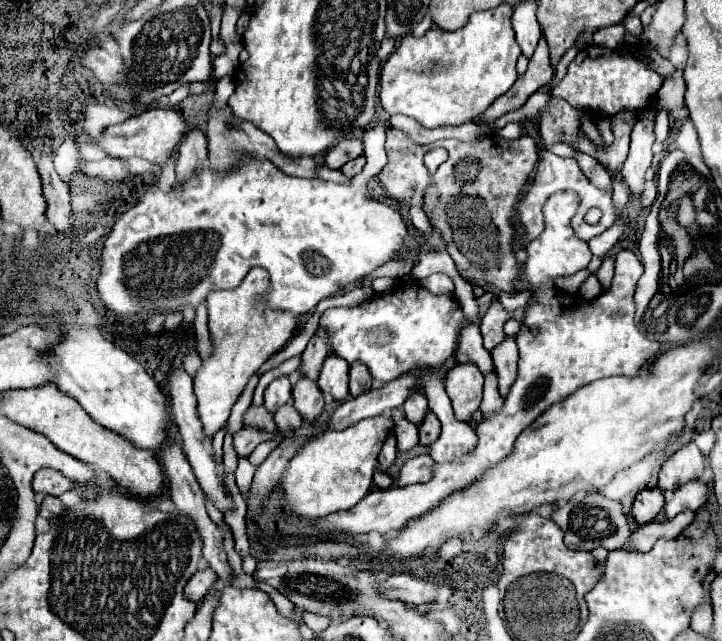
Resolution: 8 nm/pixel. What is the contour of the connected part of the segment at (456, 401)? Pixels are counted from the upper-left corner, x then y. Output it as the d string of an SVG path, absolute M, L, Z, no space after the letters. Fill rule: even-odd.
M456 364L452 370L448 370L444 384L446 384L446 394L452 400L452 408L454 408L456 418L460 422L470 422L472 414L480 408L480 402L482 402L482 386L484 386L482 372L474 364Z

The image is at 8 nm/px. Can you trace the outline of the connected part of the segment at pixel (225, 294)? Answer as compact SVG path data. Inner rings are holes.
M252 268L240 286L230 290L212 290L208 302L208 328L212 334L214 354L202 362L196 378L194 392L198 396L198 416L204 424L204 432L214 436L228 420L234 402L240 398L250 376L276 352L280 352L298 332L300 318L266 308L262 296L270 290L270 278L264 268Z

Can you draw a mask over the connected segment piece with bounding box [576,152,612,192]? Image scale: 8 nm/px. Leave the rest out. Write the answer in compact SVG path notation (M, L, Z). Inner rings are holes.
M576 154L576 162L582 170L582 174L600 190L612 192L612 176L608 174L608 170L604 170L604 166L600 166L592 156L588 154Z

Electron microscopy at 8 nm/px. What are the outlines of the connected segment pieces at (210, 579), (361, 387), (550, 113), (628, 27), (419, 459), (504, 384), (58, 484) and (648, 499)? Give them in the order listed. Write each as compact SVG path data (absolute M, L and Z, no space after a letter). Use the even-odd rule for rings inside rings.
M206 568L206 570L202 570L202 572L196 572L196 574L188 580L188 584L184 586L184 598L192 600L192 602L200 602L200 600L208 594L208 590L212 588L212 584L214 584L216 580L218 580L218 576L216 576L216 572L210 570L210 568Z
M354 362L350 366L350 396L358 396L372 388L372 374L362 362Z
M550 98L546 110L540 114L540 134L544 144L564 142L576 150L576 138L580 132L580 110L572 108L566 100Z
M627 16L624 19L624 27L627 33L639 37L643 31L643 25L638 16Z
M416 456L403 464L399 477L396 481L397 486L404 487L416 483L428 482L432 478L432 468L434 460L430 456Z
M506 338L500 346L494 348L492 360L498 376L498 392L504 398L508 394L508 388L512 386L512 380L516 380L518 372L518 348L514 338Z
M50 468L38 470L34 474L34 482L32 482L34 492L48 492L52 496L60 496L60 494L68 492L72 486L74 486L72 480L68 480L64 474L50 470Z
M652 488L652 490L642 490L636 500L634 500L634 506L632 506L632 516L638 524L648 524L652 522L658 512L662 510L664 506L664 494L662 490L658 488Z

